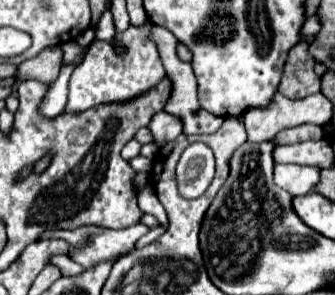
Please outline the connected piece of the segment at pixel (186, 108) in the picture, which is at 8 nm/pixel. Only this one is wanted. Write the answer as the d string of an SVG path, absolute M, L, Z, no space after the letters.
M155 26L153 28L153 34L151 38L157 42L157 48L159 48L159 54L161 54L161 62L163 62L163 68L167 72L167 76L171 78L173 82L173 94L165 106L165 112L171 112L175 116L181 118L183 122L183 132L185 134L211 134L211 132L217 132L224 122L224 118L221 116L213 116L209 114L207 110L203 110L197 102L197 80L195 80L195 74L191 70L191 64L187 62L181 62L175 54L175 46L177 46L177 38L161 28L161 26Z

